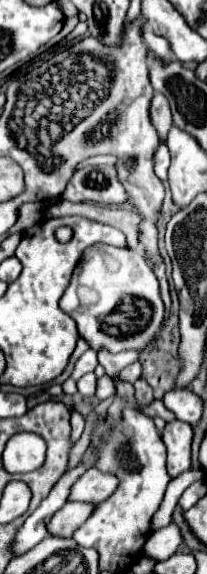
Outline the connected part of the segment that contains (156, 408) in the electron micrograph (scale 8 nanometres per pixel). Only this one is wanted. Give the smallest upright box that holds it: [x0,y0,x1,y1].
[141,402,175,422]

